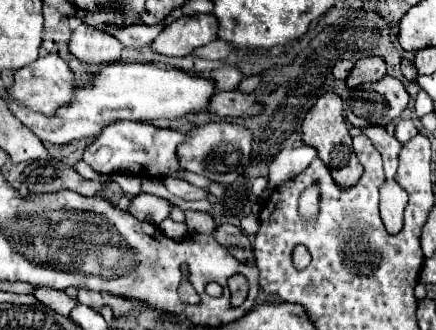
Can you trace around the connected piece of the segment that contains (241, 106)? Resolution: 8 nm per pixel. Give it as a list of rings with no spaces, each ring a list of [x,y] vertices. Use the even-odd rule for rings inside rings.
[[[226,91],[226,93],[214,93],[210,97],[210,107],[206,109],[210,113],[216,113],[220,117],[248,117],[258,115],[262,107],[254,101],[252,95],[244,95],[238,91]]]

